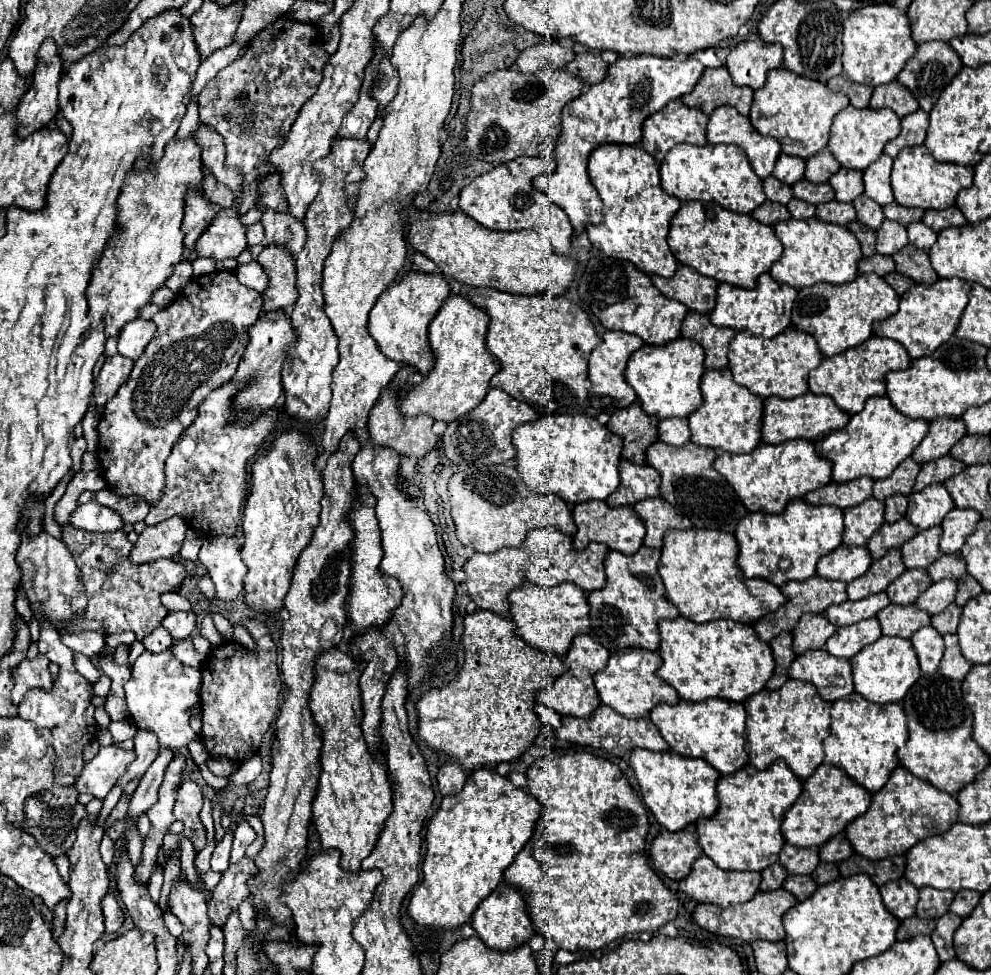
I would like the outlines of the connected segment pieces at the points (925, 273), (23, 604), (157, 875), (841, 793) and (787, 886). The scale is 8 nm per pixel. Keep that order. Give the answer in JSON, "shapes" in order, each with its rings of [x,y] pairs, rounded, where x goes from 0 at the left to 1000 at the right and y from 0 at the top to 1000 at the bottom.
{"shapes":[[[[913,251],[909,257],[901,259],[899,264],[903,266],[905,278],[909,282],[919,284],[927,292],[941,292],[948,286],[937,270],[935,257],[931,257],[931,255],[925,255],[921,251]]],[[[21,602],[17,606],[15,623],[16,623],[18,630],[21,631],[23,635],[25,635],[25,637],[27,637],[27,639],[29,639],[30,641],[30,635],[31,635],[32,628],[29,623],[26,609]]],[[[156,887],[156,893],[150,902],[150,918],[154,920],[154,924],[160,924],[160,914],[162,914],[162,906],[164,906],[164,889]]],[[[828,783],[824,791],[810,801],[810,811],[806,819],[798,826],[798,830],[792,834],[788,842],[790,861],[796,867],[804,867],[804,869],[830,867],[837,858],[851,852],[857,842],[871,836],[877,828],[877,822],[879,822],[877,811],[861,803],[849,789],[837,783]]],[[[796,897],[796,902],[790,906],[790,912],[800,916],[804,924],[812,924],[824,912],[824,906],[816,897]]]]}

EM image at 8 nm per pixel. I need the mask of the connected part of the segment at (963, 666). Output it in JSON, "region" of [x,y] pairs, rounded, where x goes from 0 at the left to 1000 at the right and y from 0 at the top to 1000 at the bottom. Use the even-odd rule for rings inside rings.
{"region":[[[954,651],[952,657],[954,657],[954,670],[952,670],[948,688],[958,696],[972,698],[974,692],[978,690],[978,686],[980,686],[980,680],[970,672],[966,651]]]}

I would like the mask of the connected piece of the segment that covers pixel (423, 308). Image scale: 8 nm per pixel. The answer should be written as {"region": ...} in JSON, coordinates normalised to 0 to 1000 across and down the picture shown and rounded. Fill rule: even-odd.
{"region":[[[425,278],[409,280],[403,288],[395,290],[378,309],[372,321],[374,346],[380,350],[382,358],[393,368],[417,374],[425,385],[431,385],[437,374],[433,350],[431,350],[431,335],[453,303],[455,296],[447,282],[435,282]]]}

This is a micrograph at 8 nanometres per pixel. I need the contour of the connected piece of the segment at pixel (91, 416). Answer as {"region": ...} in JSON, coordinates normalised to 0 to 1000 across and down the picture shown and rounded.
{"region":[[[92,419],[84,428],[84,432],[82,432],[82,436],[84,436],[84,448],[88,450],[90,463],[96,463],[96,458],[98,458],[98,434],[100,434],[100,426],[98,426],[96,419]]]}

